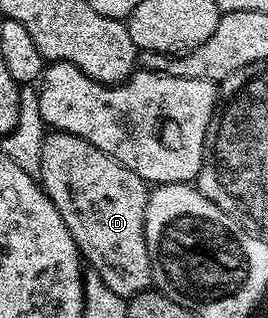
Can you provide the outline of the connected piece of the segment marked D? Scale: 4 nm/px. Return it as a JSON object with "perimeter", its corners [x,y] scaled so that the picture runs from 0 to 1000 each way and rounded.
{"perimeter":[[[190,409],[164,443],[149,572],[194,645],[209,645],[224,682],[239,682],[239,708],[254,708],[332,849],[358,855],[388,884],[388,896],[418,909],[418,921],[481,934],[563,912],[575,862],[537,720],[545,638],[560,626],[549,575],[507,557],[493,531],[448,519],[448,506],[358,469],[358,456],[313,443],[313,431],[209,409]]]}

